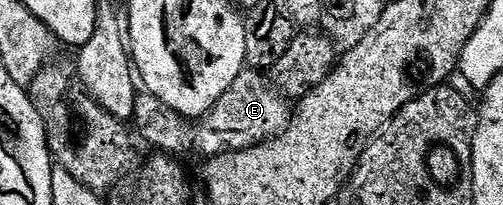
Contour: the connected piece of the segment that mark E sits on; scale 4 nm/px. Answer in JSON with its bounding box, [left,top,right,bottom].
[132,68,292,158]

